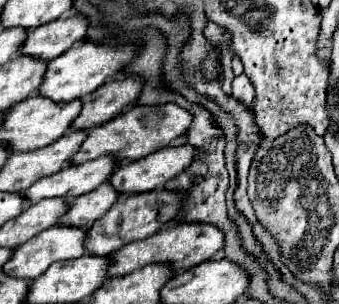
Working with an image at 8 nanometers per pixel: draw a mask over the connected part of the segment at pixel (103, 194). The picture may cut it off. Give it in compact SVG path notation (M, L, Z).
M105 181L97 189L75 197L75 201L69 203L69 211L61 217L59 223L61 225L87 225L87 227L91 227L93 221L103 217L111 209L111 205L115 205L119 195L121 193L115 191L115 187L109 185L109 181Z

